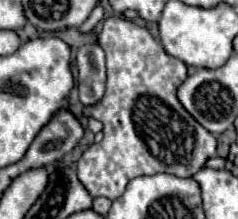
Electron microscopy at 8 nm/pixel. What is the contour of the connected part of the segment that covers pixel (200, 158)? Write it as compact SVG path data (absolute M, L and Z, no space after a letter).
M107 17L107 19L103 21L103 29L101 29L101 33L99 33L99 41L97 41L97 43L99 43L99 47L105 51L105 57L107 57L107 77L109 77L109 79L107 79L107 91L105 91L103 99L91 109L91 115L87 115L87 117L93 117L93 119L97 119L97 121L103 123L103 141L97 143L97 145L91 145L91 147L81 155L81 159L77 161L79 181L87 187L87 191L89 191L93 197L107 197L107 199L113 201L113 199L117 199L117 197L125 191L125 185L127 185L133 177L139 177L139 175L171 173L171 175L177 175L177 177L193 177L193 175L205 165L205 161L215 155L217 139L215 139L213 133L209 133L205 127L201 127L201 125L185 111L185 107L183 107L183 105L179 103L179 99L177 99L177 89L179 89L179 85L187 79L187 67L185 67L185 63L179 61L177 57L167 55L167 53L163 51L161 41L157 41L145 27L139 27L139 25L135 25L135 23L131 23L129 19L123 19L123 17Z

